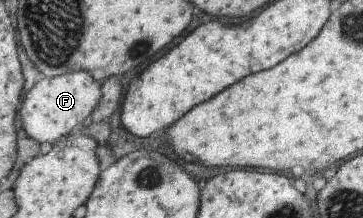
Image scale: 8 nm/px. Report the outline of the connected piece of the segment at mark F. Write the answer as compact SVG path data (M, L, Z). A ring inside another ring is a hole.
M84 71L64 73L60 77L40 79L35 86L24 95L22 108L18 109L18 117L24 134L38 144L54 144L62 137L68 136L81 121L88 118L98 103L101 91L100 80L93 80Z

